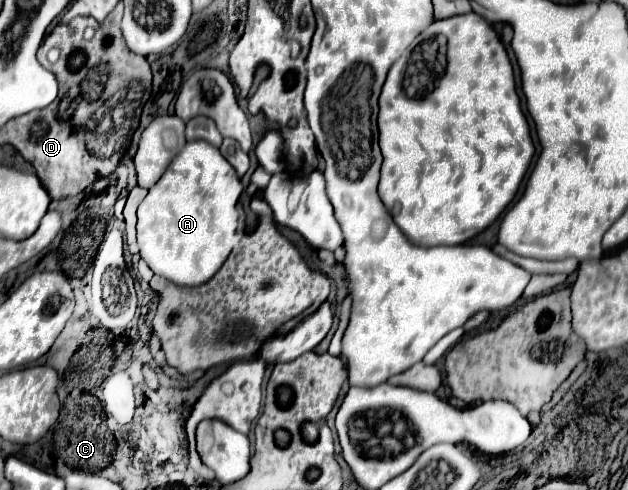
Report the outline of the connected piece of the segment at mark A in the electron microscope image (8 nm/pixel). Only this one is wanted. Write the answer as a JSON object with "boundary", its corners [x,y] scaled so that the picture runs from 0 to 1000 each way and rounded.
{"boundary":[[[328,286],[296,290],[220,420],[220,502],[226,531],[245,559],[283,584],[331,576],[373,502],[376,412],[385,388],[379,355],[347,302],[328,294]]]}

